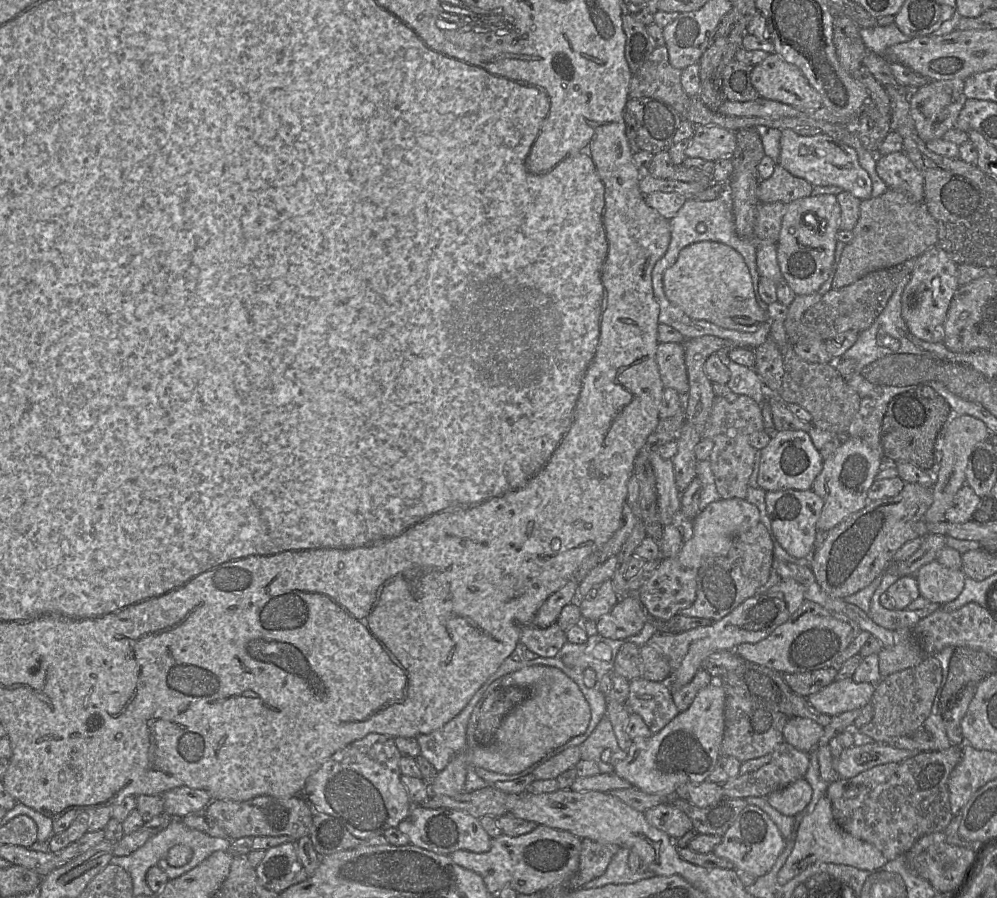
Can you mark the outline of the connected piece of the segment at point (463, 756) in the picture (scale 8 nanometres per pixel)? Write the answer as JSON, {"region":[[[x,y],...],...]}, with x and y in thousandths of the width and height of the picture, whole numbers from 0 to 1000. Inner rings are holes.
{"region":[[[546,741],[527,743],[494,759],[489,772],[514,764],[529,767],[529,777],[507,797],[492,827],[468,831],[453,843],[431,874],[432,885],[455,886],[464,882],[468,860],[476,854],[501,862],[517,862],[535,850],[538,855],[553,844],[550,836],[588,814],[593,801],[591,784],[581,764],[562,745]]]}

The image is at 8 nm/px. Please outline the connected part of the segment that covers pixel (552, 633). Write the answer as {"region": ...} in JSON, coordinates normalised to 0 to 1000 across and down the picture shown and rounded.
{"region":[[[557,693],[548,699],[528,696],[522,716],[542,732],[556,732],[568,715],[567,704]]]}

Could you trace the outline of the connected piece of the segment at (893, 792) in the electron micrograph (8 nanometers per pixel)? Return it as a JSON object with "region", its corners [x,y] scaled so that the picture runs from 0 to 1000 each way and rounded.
{"region":[[[964,831],[945,836],[923,837],[905,849],[881,852],[852,867],[831,872],[828,886],[835,893],[835,908],[839,916],[851,929],[881,944],[893,959],[911,949],[924,932],[948,925],[955,912],[951,867],[965,846]]]}

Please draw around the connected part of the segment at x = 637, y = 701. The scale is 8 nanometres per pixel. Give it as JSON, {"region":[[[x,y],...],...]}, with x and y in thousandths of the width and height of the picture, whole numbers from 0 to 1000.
{"region":[[[645,754],[632,758],[628,785],[633,794],[643,797],[655,817],[682,794],[670,759],[651,758]]]}

